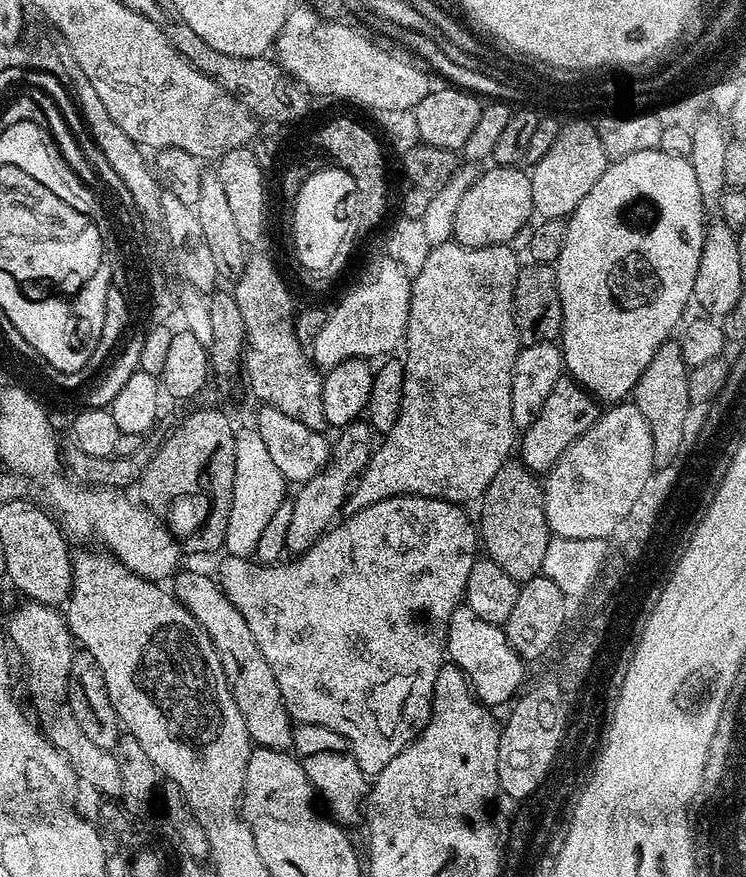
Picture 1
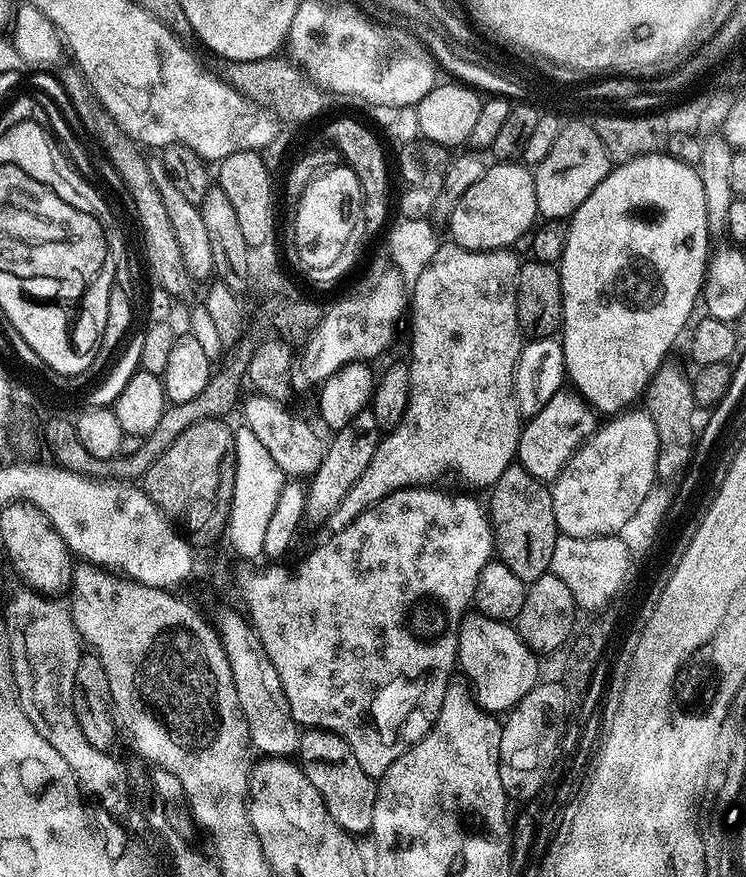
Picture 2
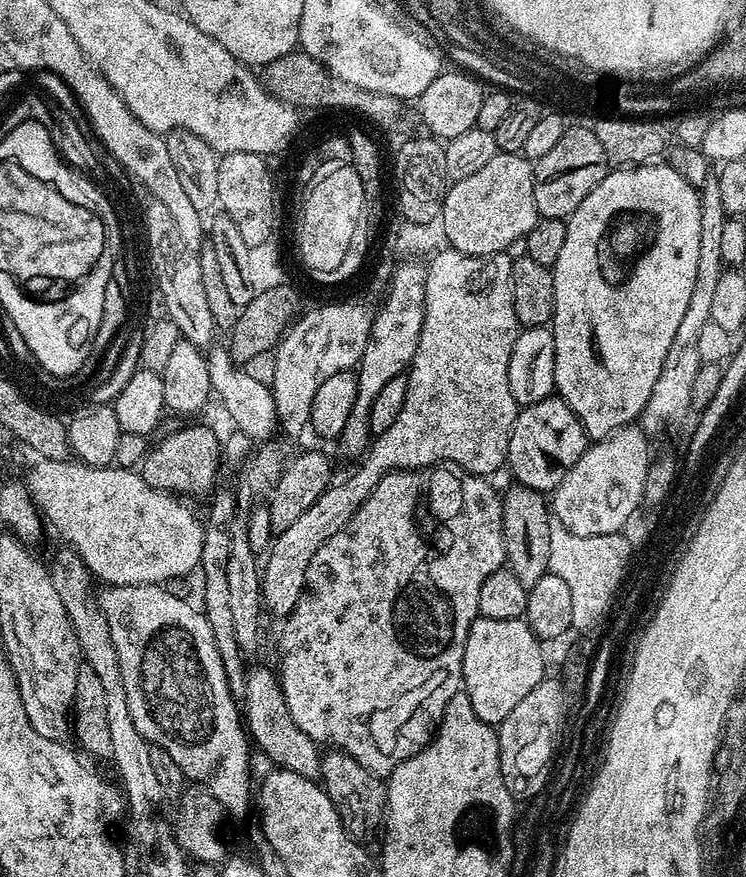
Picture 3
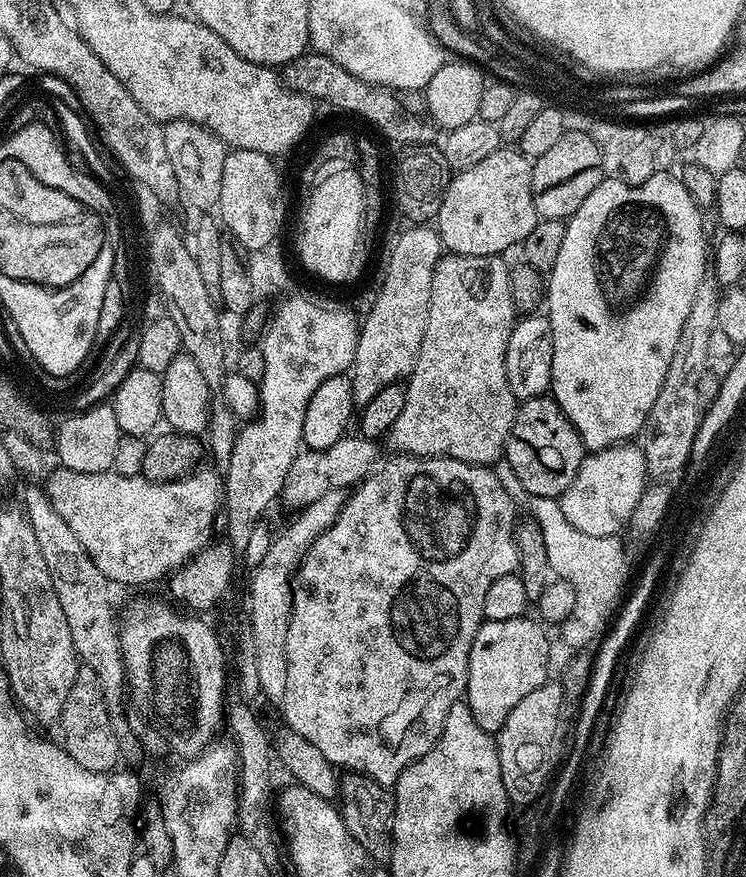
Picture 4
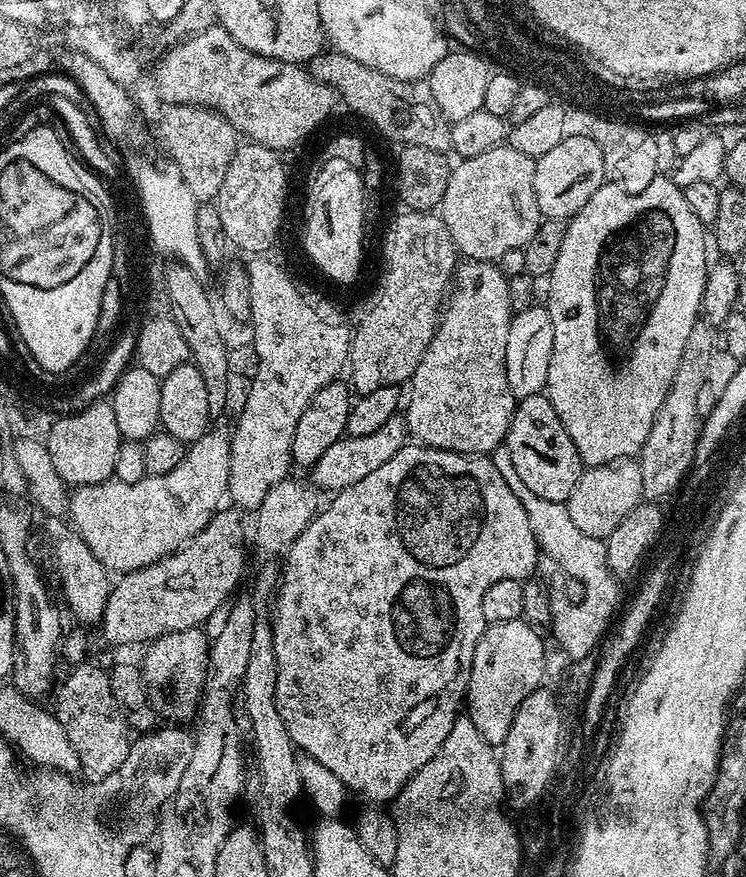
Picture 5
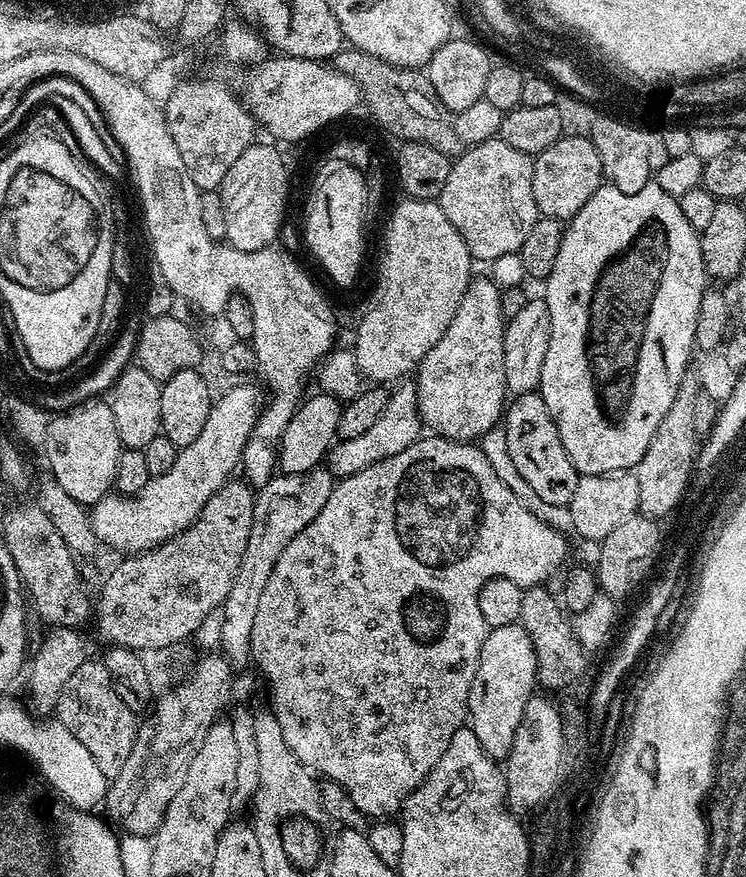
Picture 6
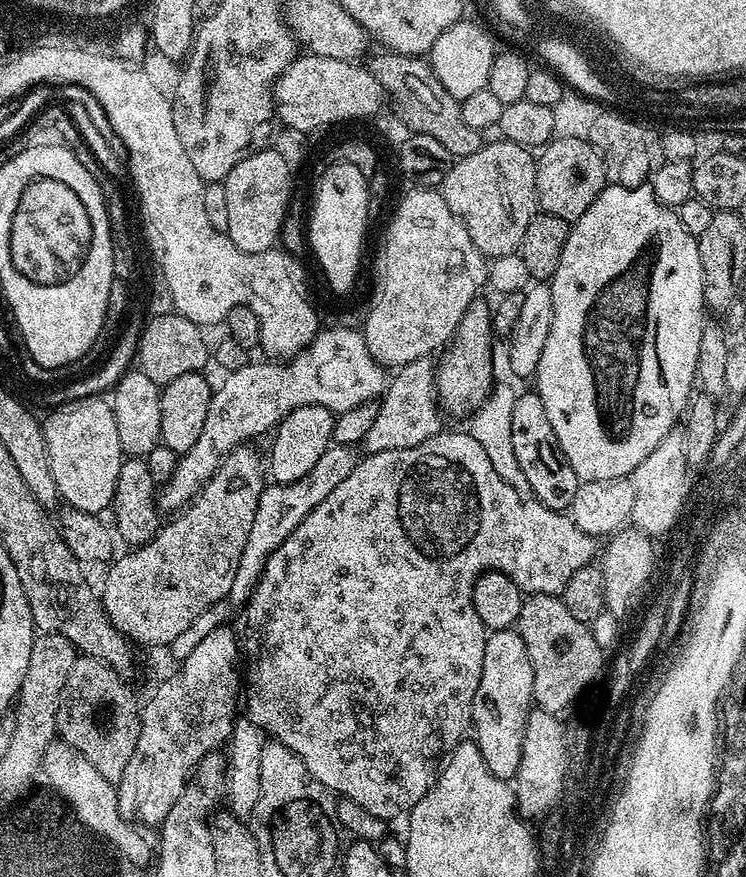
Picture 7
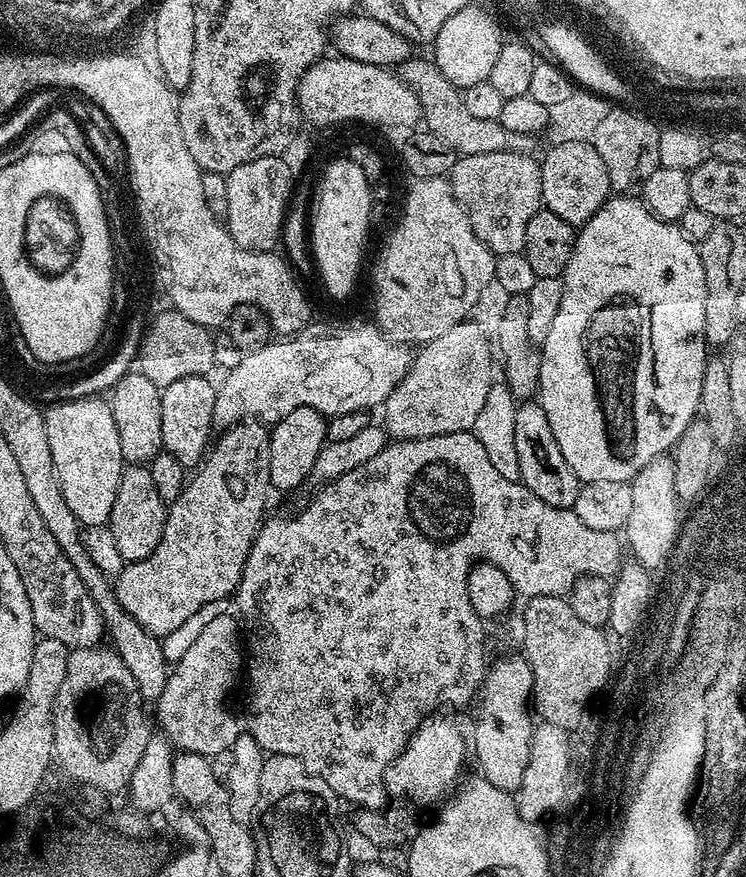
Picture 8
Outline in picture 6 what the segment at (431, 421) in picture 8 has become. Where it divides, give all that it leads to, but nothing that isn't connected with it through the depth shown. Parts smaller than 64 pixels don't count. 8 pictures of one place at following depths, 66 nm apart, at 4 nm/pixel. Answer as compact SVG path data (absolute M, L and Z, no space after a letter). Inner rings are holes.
M400 382L391 389L386 410L382 410L382 418L374 422L374 427L365 430L359 438L340 440L333 444L331 452L326 457L326 464L336 478L358 474L358 470L366 470L366 466L374 466L374 462L382 462L382 458L394 458L394 454L402 454L406 446L421 439L421 436L422 421L416 401L416 384Z

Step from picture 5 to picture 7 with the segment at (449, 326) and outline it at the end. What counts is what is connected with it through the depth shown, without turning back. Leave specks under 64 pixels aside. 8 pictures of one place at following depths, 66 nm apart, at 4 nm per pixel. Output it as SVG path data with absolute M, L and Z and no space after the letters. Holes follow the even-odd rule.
M483 299L476 301L462 314L462 322L458 322L458 330L452 335L446 351L439 357L435 365L436 395L438 403L445 413L453 412L456 416L467 417L480 407L492 390L492 327L493 309L483 304Z

